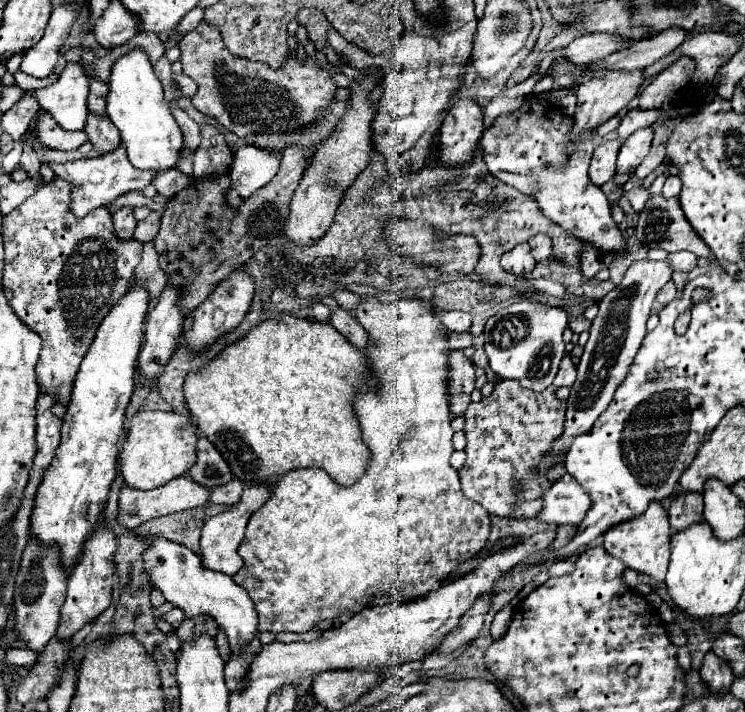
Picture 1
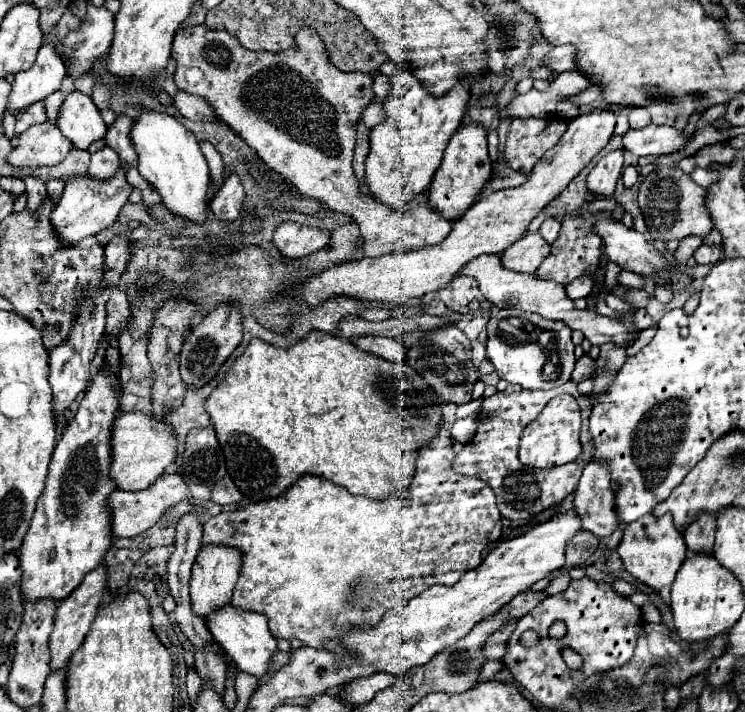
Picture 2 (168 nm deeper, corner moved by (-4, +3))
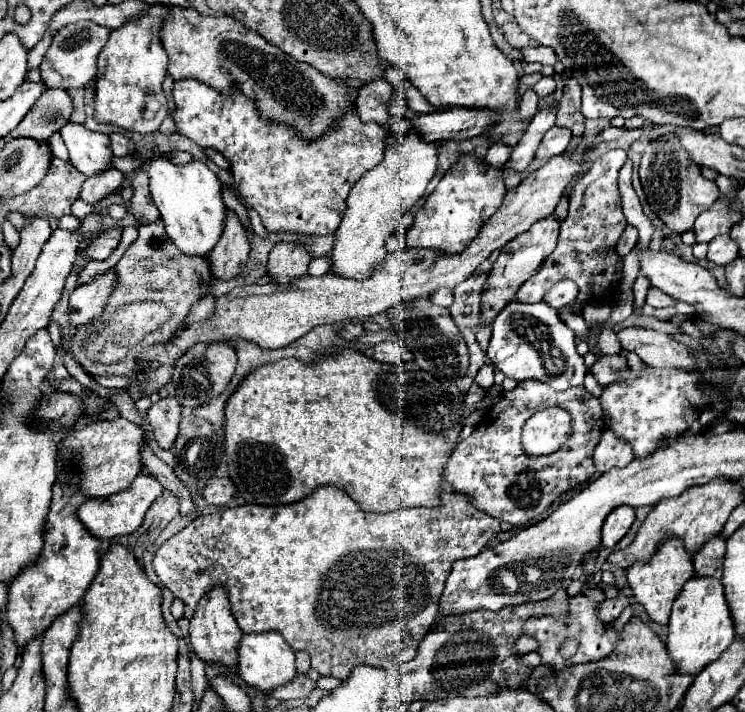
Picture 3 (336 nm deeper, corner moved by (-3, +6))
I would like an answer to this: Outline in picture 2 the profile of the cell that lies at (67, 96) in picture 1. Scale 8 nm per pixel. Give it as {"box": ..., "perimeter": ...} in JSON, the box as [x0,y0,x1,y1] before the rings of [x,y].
{"box":[58,92,106,150],"perimeter":[[[72,92],[62,104],[58,116],[58,128],[64,134],[64,138],[72,142],[74,148],[88,150],[90,144],[104,138],[106,124],[92,98],[80,92]]]}

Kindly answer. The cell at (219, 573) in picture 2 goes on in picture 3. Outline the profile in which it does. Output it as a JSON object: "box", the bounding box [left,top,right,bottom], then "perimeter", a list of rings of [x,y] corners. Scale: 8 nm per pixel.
{"box":[189,585,241,669],"perimeter":[[[223,585],[211,587],[211,591],[201,597],[197,603],[197,609],[189,621],[189,639],[195,649],[195,653],[203,661],[219,661],[225,663],[229,669],[237,669],[237,643],[241,639],[241,629],[231,615],[231,603],[229,603],[229,593]]]}

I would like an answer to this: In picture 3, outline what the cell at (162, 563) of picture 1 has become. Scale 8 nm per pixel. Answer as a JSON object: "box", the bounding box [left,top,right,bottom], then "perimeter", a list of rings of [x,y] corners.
{"box":[237,631,295,693],"perimeter":[[[263,631],[263,633],[243,633],[239,647],[237,647],[237,669],[239,677],[257,689],[269,693],[271,689],[289,683],[295,677],[295,651],[287,645],[287,641],[277,631]]]}

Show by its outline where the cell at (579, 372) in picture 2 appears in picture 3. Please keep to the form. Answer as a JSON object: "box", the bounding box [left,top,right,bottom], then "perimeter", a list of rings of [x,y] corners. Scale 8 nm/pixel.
{"box":[589,355,627,385],"perimeter":[[[603,355],[601,359],[595,361],[595,365],[589,369],[589,373],[601,383],[609,385],[619,377],[619,369],[627,369],[627,359],[625,355]]]}

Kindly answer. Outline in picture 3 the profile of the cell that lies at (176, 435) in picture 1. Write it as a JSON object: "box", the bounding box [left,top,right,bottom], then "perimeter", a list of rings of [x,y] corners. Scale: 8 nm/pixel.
{"box":[61,417,143,497],"perimeter":[[[115,417],[111,421],[95,421],[81,431],[69,433],[61,441],[63,459],[73,459],[79,463],[83,479],[81,489],[89,497],[105,497],[127,489],[143,471],[143,443],[143,429],[125,417]]]}

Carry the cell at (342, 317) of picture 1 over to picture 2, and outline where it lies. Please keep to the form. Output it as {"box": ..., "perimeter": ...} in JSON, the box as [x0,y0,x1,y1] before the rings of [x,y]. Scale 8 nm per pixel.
{"box":[356,336,406,362],"perimeter":[[[360,336],[356,340],[356,346],[364,352],[370,352],[378,358],[390,360],[390,362],[404,362],[406,350],[404,346],[394,338],[380,338],[380,336]]]}

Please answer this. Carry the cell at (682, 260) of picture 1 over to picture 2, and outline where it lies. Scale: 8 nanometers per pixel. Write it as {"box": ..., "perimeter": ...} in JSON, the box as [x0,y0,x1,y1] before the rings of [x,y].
{"box":[694,244,724,264],"perimeter":[[[704,244],[702,248],[696,250],[694,258],[698,264],[716,264],[722,260],[722,252],[724,252],[722,246],[706,246]]]}

